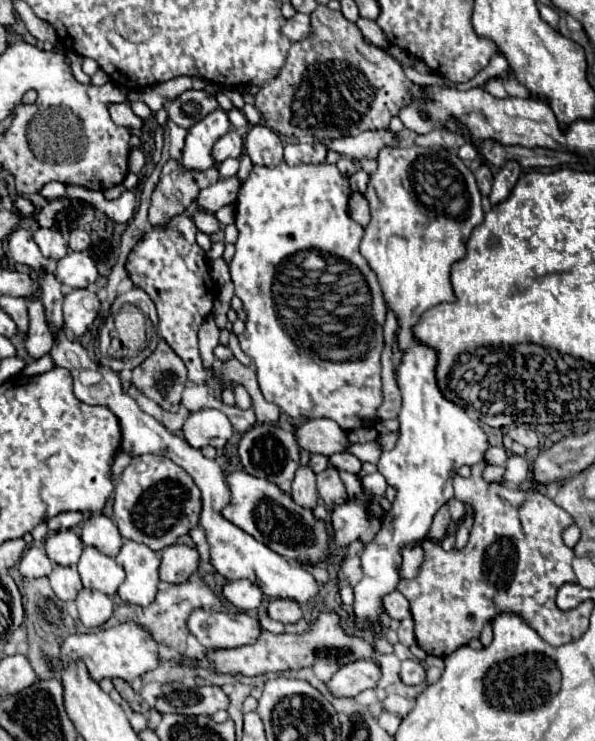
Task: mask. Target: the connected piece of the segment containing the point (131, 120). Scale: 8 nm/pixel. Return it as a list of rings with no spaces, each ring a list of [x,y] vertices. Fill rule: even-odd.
[[[112,104],[110,106],[110,116],[120,126],[128,126],[128,128],[136,128],[136,130],[146,126],[146,120],[138,118],[128,104]]]

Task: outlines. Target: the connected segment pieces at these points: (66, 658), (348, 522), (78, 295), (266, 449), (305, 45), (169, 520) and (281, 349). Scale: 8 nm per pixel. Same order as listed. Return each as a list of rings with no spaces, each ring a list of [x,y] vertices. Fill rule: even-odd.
[[[130,620],[108,630],[68,636],[62,644],[62,664],[68,664],[70,660],[78,660],[78,658],[84,660],[90,676],[96,682],[100,682],[102,678],[116,678],[116,676],[124,678],[126,682],[132,682],[134,678],[154,670],[160,664],[160,650],[152,634],[138,622]]]
[[[356,500],[340,504],[332,512],[334,542],[340,546],[350,546],[356,538],[364,544],[374,540],[374,534],[380,530],[380,518],[368,518],[368,506]]]
[[[92,288],[72,290],[64,296],[64,326],[80,338],[100,312],[100,300]]]
[[[260,424],[260,426],[254,426],[254,428],[250,428],[242,436],[240,446],[238,446],[238,456],[240,456],[240,462],[242,462],[244,470],[250,476],[272,480],[282,490],[290,492],[290,484],[294,480],[294,472],[296,472],[296,468],[300,464],[300,448],[298,448],[298,442],[296,442],[294,432],[284,430],[284,428],[276,426],[276,424]]]
[[[318,4],[310,18],[310,36],[302,42],[292,44],[280,74],[272,82],[262,86],[260,92],[254,96],[254,106],[260,110],[270,130],[288,138],[314,138],[320,142],[356,136],[364,130],[386,130],[390,118],[396,116],[404,104],[408,104],[408,98],[420,96],[420,88],[404,76],[404,70],[398,60],[394,60],[388,52],[376,46],[366,44],[358,26],[354,22],[348,22],[340,10],[330,10],[328,6]]]
[[[158,454],[132,458],[114,490],[114,522],[124,538],[146,544],[152,550],[162,550],[196,528],[198,520],[200,488],[182,466]]]
[[[282,160],[278,166],[254,166],[236,198],[236,228],[240,236],[230,262],[236,296],[240,296],[248,312],[246,330],[238,334],[238,342],[244,354],[254,358],[264,398],[278,404],[294,420],[330,418],[346,432],[360,424],[372,424],[382,404],[380,352],[386,316],[386,302],[376,274],[358,252],[364,228],[348,216],[350,192],[350,182],[336,164],[288,166]],[[312,252],[324,258],[330,256],[328,264],[340,262],[336,280],[326,268],[304,270],[300,266]]]

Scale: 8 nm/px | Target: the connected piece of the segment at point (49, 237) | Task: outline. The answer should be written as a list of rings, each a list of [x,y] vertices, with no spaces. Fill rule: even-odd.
[[[38,228],[34,232],[34,242],[38,244],[44,258],[48,258],[48,260],[60,260],[68,254],[68,242],[62,238],[62,234],[58,230]]]

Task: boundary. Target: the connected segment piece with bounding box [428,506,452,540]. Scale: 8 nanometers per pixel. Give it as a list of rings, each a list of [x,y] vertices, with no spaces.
[[[442,506],[438,510],[438,514],[434,516],[434,522],[432,522],[432,528],[430,528],[430,538],[432,540],[442,540],[448,532],[448,526],[450,526],[450,514],[448,514],[448,506]]]

